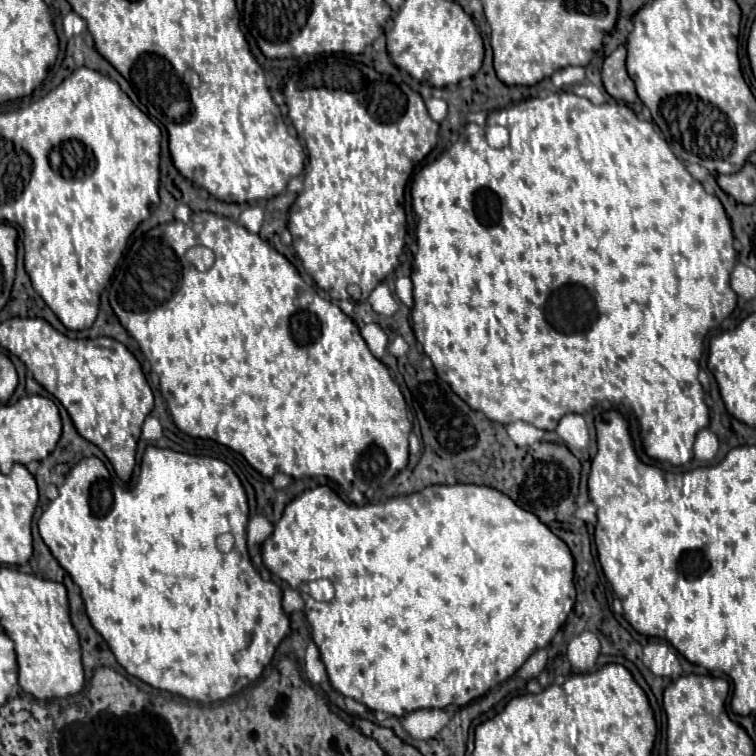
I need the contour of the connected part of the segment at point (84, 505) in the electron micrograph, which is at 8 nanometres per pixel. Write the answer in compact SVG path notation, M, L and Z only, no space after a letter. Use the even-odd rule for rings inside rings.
M154 445L146 447L146 453L142 457L142 473L136 481L134 487L126 489L118 477L114 477L108 467L98 459L98 457L86 457L80 463L72 467L72 471L66 475L60 495L50 501L42 517L38 519L38 529L44 539L44 543L50 547L52 555L58 559L58 563L70 573L74 583L82 591L82 599L86 605L86 615L90 617L94 629L104 637L108 647L112 649L116 661L134 677L142 679L144 683L164 689L170 693L178 693L186 699L200 701L200 703L212 703L226 699L234 693L238 693L242 687L250 685L256 681L262 673L262 669L270 663L278 643L290 633L290 617L282 609L282 589L272 583L264 581L260 573L254 569L248 553L240 555L236 547L230 553L222 553L216 547L216 539L224 533L232 533L236 539L246 539L246 525L248 525L248 497L246 491L236 477L234 469L214 457L204 457L204 455L188 455L188 453L178 453L172 449L160 449Z

